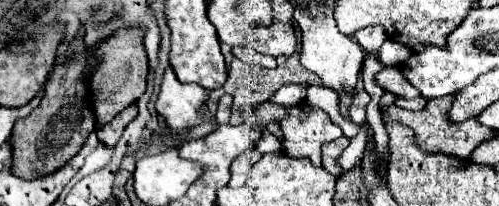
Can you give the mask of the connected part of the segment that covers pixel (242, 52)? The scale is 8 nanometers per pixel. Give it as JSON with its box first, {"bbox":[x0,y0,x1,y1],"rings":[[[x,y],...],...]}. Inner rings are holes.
{"bbox":[231,46,276,69],"rings":[[[236,46],[232,47],[231,52],[234,57],[246,61],[248,65],[258,65],[258,67],[262,67],[262,69],[265,67],[260,63],[276,63],[276,57],[272,57],[272,55],[262,55],[262,53],[256,52],[251,47]]]}

